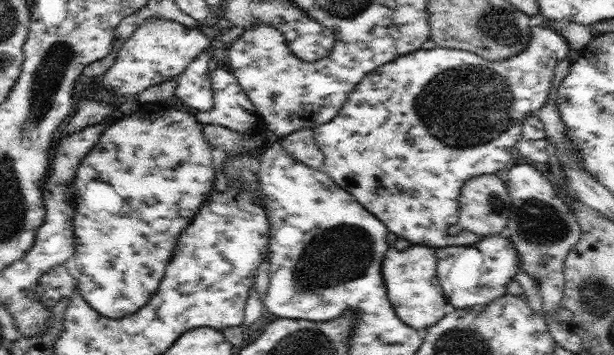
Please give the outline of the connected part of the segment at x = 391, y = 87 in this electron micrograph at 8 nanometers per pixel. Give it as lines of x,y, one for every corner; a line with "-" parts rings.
534,21
532,22
531,33
527,49
501,61
491,61
467,50
437,46
429,50
421,48
415,53
407,53
407,55
402,55
396,60
374,69
355,86
355,89
350,93
348,100
341,106
335,118
331,119
328,124
316,126
312,129
316,145
324,156
324,164
321,170
336,185
339,185
339,188
351,193
351,196
355,197
367,211
378,217
379,221
382,221
390,232
395,233
399,238
408,240
411,244
425,244
437,249
449,247
450,245
480,246
484,242
481,236
457,227
460,189
473,177
496,174
500,169
505,168
506,163
515,154
516,144
522,139
522,122
527,117
533,117
533,114
536,115
537,111
546,104
552,79
554,78
554,69
558,61
562,60
570,52
567,40
562,36
562,33
552,29
550,25

